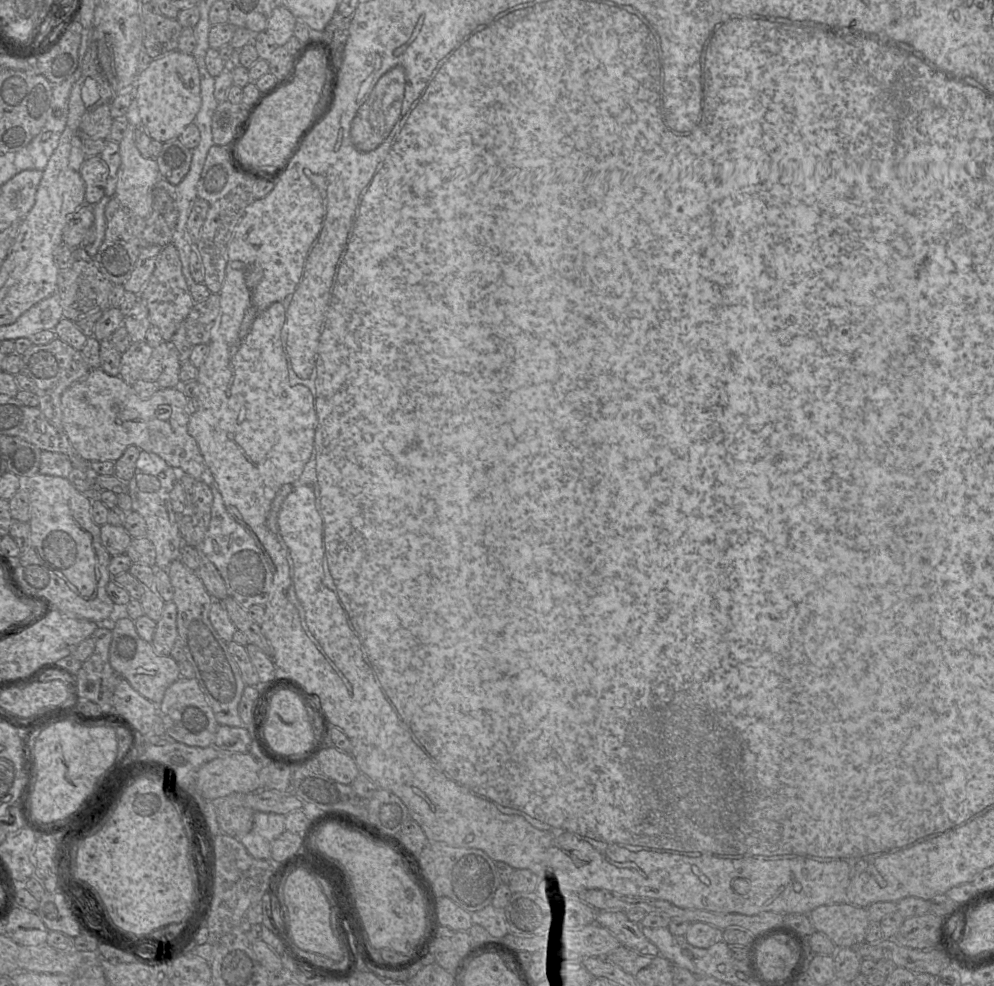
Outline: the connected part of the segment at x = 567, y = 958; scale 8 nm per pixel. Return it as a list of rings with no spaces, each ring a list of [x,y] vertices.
[[[591,923],[578,929],[557,929],[550,952],[557,963],[576,963],[589,957],[606,957],[620,947],[606,928]]]

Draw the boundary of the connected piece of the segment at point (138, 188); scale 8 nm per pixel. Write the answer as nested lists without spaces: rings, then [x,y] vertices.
[[[128,126],[119,142],[120,166],[113,197],[132,214],[146,218],[152,212],[153,189],[162,179],[154,158],[144,158],[135,145],[134,128]]]

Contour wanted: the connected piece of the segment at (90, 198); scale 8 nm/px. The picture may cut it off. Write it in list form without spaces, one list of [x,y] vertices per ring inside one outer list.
[[[99,156],[86,158],[80,168],[80,176],[84,182],[85,203],[94,205],[104,196],[108,169]]]

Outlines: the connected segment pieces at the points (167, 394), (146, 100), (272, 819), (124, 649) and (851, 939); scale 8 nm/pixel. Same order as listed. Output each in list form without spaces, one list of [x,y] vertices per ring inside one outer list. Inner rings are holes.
[[[99,368],[90,370],[84,378],[68,387],[61,396],[61,405],[63,431],[75,452],[88,462],[115,462],[128,446],[136,446],[141,451],[158,455],[179,473],[190,475],[197,481],[207,468],[196,440],[187,431],[191,414],[188,398],[180,387],[159,389],[152,397],[141,399],[119,376],[110,376]]]
[[[173,50],[154,58],[135,80],[135,98],[142,126],[161,143],[178,139],[201,108],[200,74],[192,54]]]
[[[255,812],[251,831],[241,837],[240,841],[253,857],[271,860],[272,843],[284,831],[285,815]]]
[[[122,618],[115,622],[109,648],[109,663],[113,670],[127,680],[140,695],[160,704],[168,687],[181,677],[179,666],[172,657],[157,655],[151,642],[138,635],[134,621]]]
[[[845,903],[823,905],[808,914],[815,931],[824,933],[837,947],[857,947],[871,923],[867,908]]]

